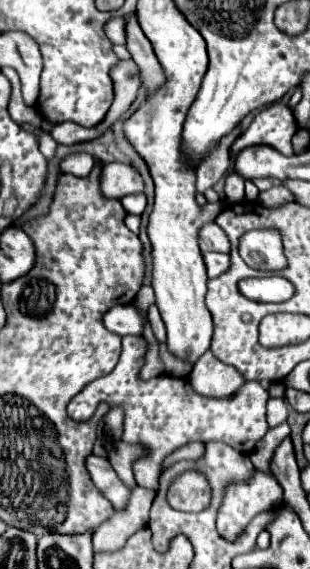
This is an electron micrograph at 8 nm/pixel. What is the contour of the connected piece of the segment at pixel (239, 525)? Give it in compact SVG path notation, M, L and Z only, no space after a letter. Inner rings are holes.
M255 469L252 479L242 484L230 484L226 486L224 492L224 500L222 506L218 510L216 527L218 532L228 541L235 541L242 533L244 528L252 522L254 516L258 516L260 512L266 512L270 508L278 508L284 502L282 498L282 488L278 484L278 480L272 474L265 474Z

